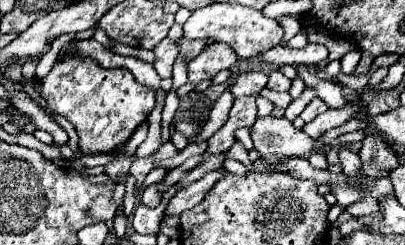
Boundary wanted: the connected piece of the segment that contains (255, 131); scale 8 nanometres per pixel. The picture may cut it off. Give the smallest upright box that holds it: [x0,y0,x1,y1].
[249,117,317,157]

